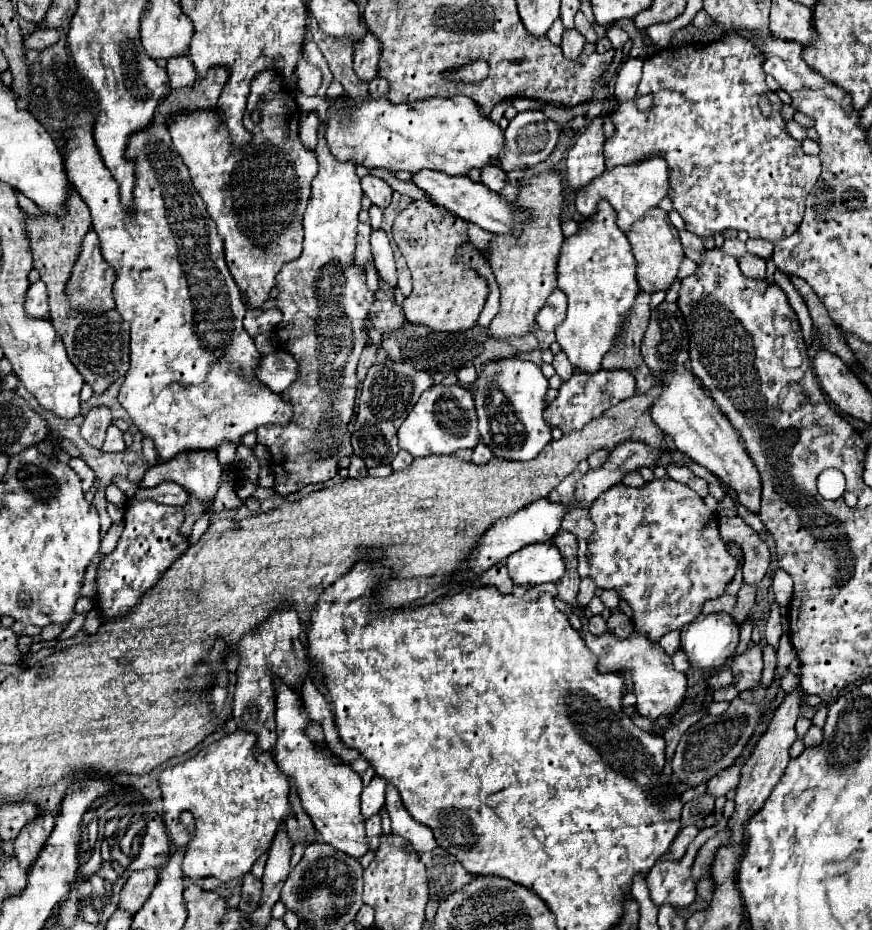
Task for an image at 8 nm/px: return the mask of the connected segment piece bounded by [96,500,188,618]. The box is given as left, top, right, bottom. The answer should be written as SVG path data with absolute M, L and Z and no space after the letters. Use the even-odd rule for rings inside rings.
M152 500L134 502L126 506L124 532L118 546L108 554L96 574L98 582L98 608L104 618L126 614L140 596L156 584L160 574L188 548L188 540L180 534L184 512L180 506L166 506Z

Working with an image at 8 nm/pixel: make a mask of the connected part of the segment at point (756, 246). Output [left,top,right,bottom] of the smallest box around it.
[746,238,774,260]

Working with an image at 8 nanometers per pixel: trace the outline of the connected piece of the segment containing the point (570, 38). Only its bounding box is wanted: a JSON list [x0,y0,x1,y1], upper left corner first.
[560,30,586,60]

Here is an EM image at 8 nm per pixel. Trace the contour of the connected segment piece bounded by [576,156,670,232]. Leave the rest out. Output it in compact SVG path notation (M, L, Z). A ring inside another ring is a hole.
M650 158L636 166L618 166L614 170L606 170L602 176L594 178L582 192L576 192L576 210L590 218L598 210L598 202L606 200L618 214L618 226L622 232L628 232L638 220L646 216L648 210L656 208L664 196L668 196L670 180L668 180L668 164L662 158Z

